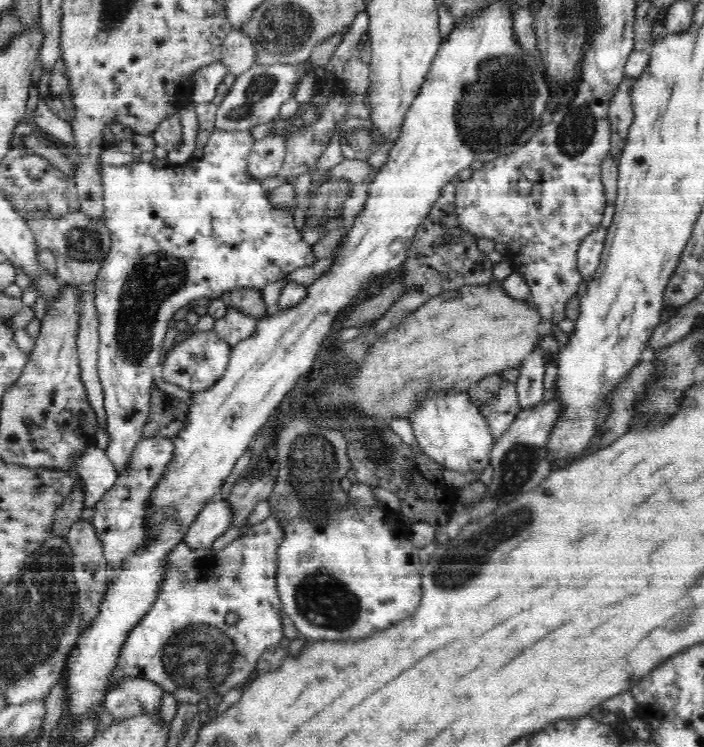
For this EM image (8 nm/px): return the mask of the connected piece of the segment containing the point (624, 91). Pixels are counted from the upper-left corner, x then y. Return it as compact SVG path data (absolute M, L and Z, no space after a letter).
M625 76L625 79L617 86L618 90L614 93L609 104L608 118L612 131L610 153L616 159L621 156L626 138L628 138L627 131L634 120L634 109L632 109L632 101L630 101L630 92L632 92L634 84L636 84L635 78Z

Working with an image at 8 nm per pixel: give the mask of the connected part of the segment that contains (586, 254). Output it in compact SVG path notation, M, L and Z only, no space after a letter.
M600 227L582 239L577 252L577 267L583 280L588 284L600 264L600 257L604 250L607 228Z

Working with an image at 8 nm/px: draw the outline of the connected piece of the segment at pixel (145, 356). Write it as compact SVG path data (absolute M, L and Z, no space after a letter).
M215 128L211 132L206 146L204 146L202 158L190 160L190 164L186 162L184 166L182 164L170 164L170 168L160 168L143 161L132 162L132 164L126 164L126 166L108 166L103 162L100 164L102 166L102 186L104 187L103 200L106 200L104 202L104 219L111 233L111 249L95 280L94 306L99 320L98 375L104 390L104 409L106 410L106 419L108 419L109 442L105 453L114 463L114 469L118 471L118 476L127 469L133 448L143 438L143 427L147 424L149 418L151 392L155 388L153 368L156 368L160 362L166 328L171 325L170 318L176 314L178 308L186 306L190 303L190 300L197 298L208 298L213 301L219 299L220 294L232 292L232 290L238 290L238 288L262 290L268 283L286 277L295 268L314 264L318 260L312 253L310 243L302 240L300 231L294 226L294 214L288 208L282 210L282 208L276 208L272 205L266 189L262 187L258 179L254 179L246 170L248 168L246 156L249 156L252 152L254 141L250 132L226 132Z

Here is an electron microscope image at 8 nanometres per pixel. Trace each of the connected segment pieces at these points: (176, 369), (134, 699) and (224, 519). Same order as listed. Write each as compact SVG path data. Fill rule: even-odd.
M215 330L198 331L194 334L186 334L185 339L174 342L168 351L166 362L162 366L162 378L168 383L178 385L181 389L190 393L204 391L211 384L215 384L228 368L229 355L232 346L224 342Z
M144 678L124 680L106 694L106 711L112 714L114 723L132 715L156 713L164 693L159 684Z
M219 498L206 503L188 527L182 542L192 550L212 546L214 540L231 527L231 511L230 505Z

